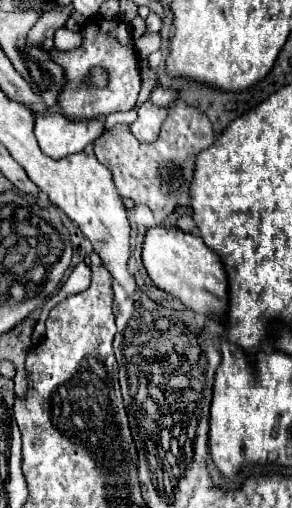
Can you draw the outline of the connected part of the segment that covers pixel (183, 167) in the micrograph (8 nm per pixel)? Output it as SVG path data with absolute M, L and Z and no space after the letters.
M176 100L168 106L168 118L162 124L162 130L160 130L160 136L158 136L156 142L140 144L134 138L134 134L130 132L128 124L116 124L116 126L104 130L104 134L94 140L94 152L96 152L96 158L106 168L112 170L114 184L116 184L120 196L132 200L134 204L148 206L158 216L158 222L164 222L166 216L172 214L176 206L190 206L190 184L194 180L196 156L204 148L208 148L212 142L214 142L214 128L212 128L208 116L204 112L200 112L196 106L190 106L182 100Z

